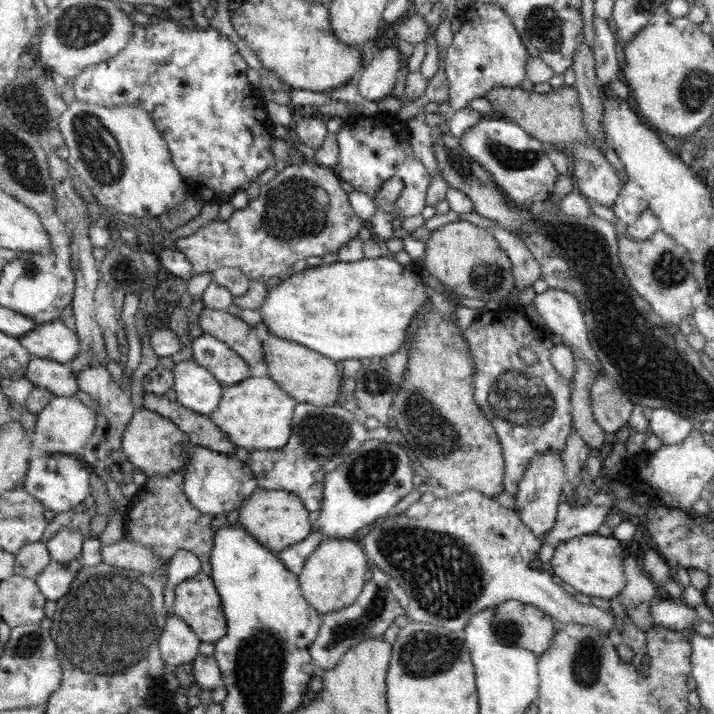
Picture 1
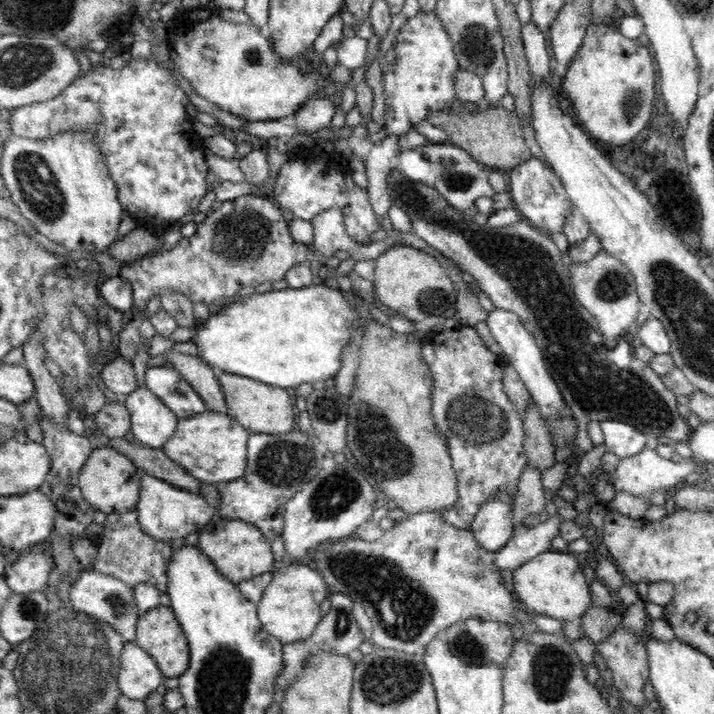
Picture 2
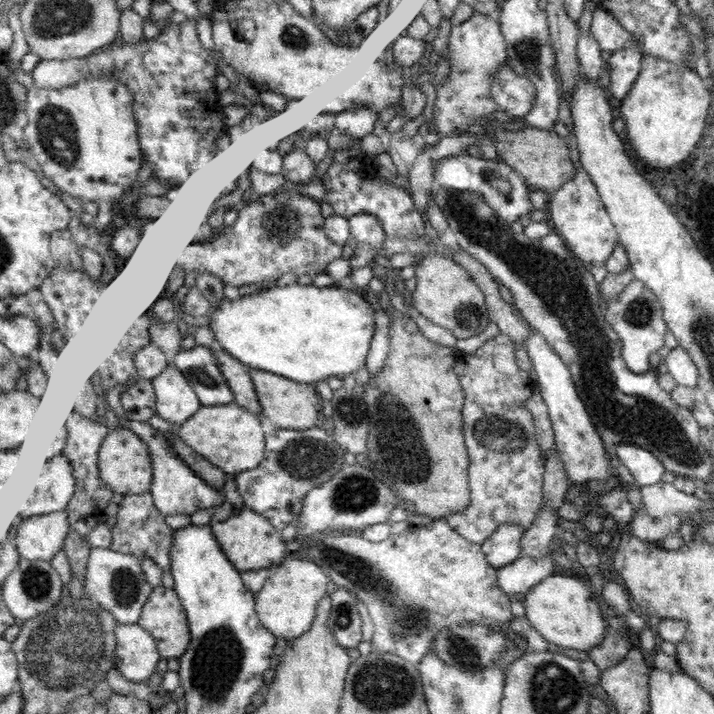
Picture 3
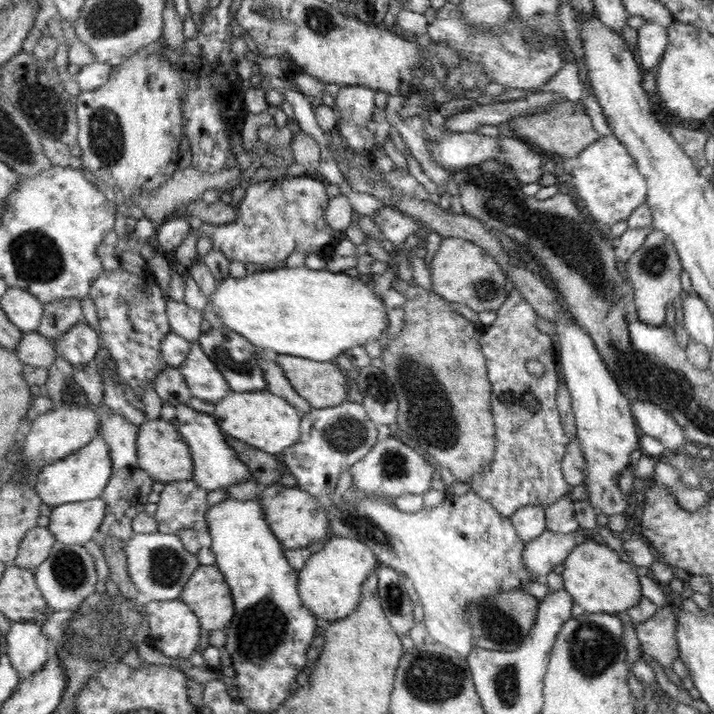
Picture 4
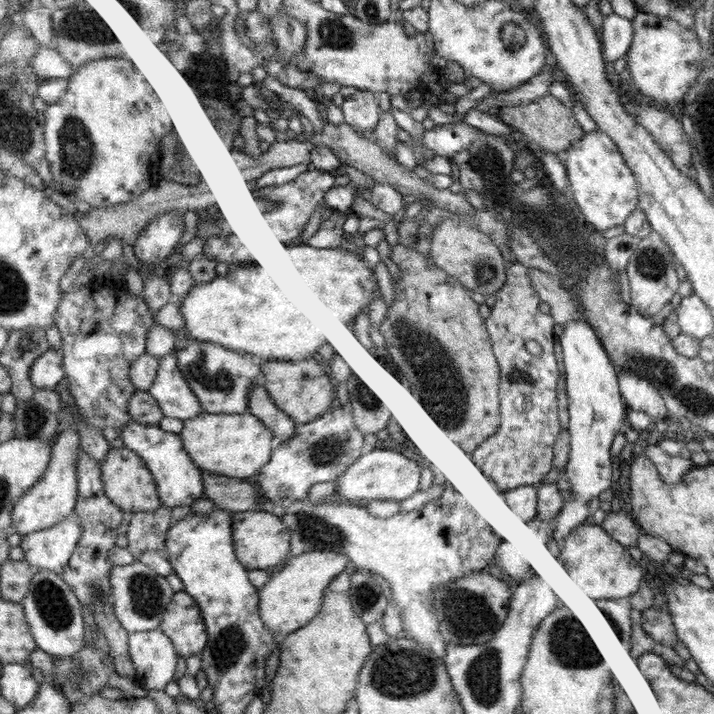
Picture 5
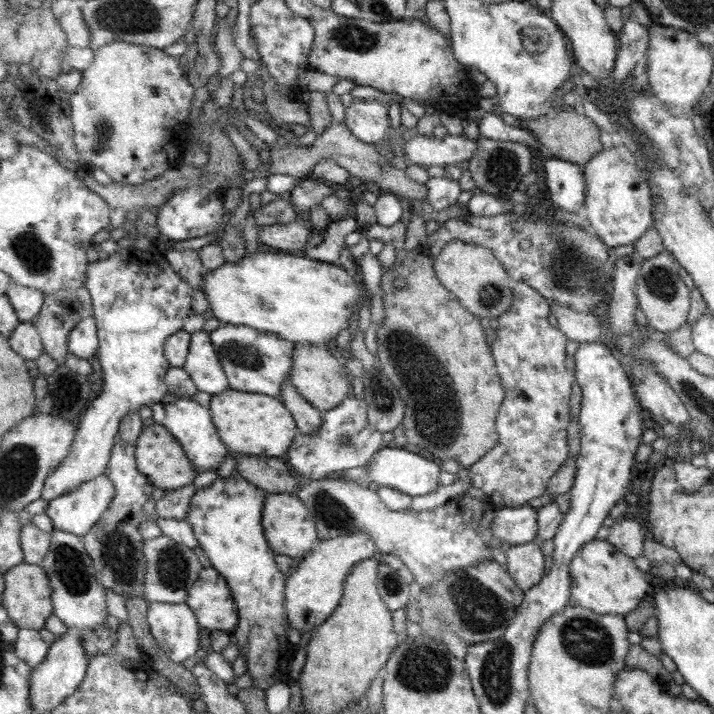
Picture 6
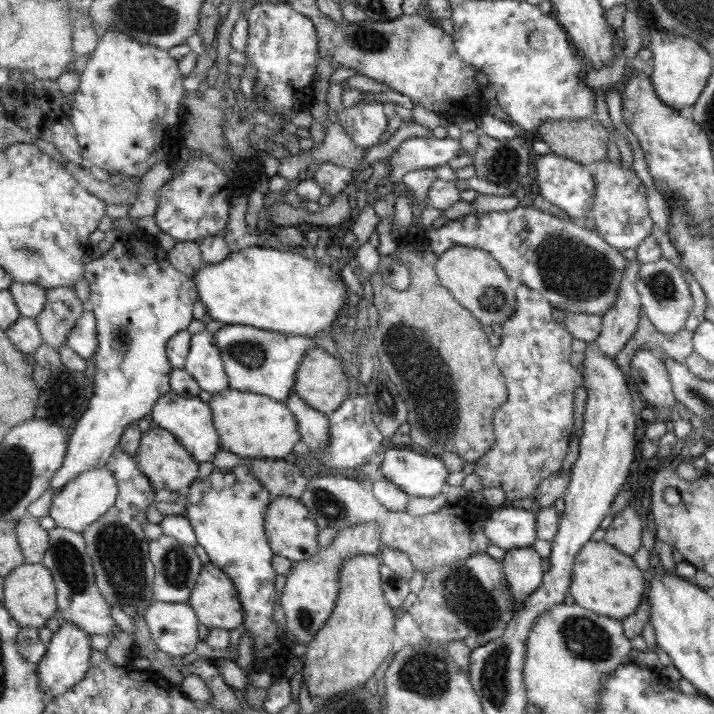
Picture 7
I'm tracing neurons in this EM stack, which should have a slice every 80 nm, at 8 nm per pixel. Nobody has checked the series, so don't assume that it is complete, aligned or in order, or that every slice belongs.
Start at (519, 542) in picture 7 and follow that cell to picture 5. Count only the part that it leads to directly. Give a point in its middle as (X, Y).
(524, 505)

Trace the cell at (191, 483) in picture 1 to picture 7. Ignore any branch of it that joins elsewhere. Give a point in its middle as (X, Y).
(192, 421)

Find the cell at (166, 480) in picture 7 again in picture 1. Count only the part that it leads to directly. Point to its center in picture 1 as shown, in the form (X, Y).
(156, 446)

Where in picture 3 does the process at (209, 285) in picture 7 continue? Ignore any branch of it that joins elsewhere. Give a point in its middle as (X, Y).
(307, 334)

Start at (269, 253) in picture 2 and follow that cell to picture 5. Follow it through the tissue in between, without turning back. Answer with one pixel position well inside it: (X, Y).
(299, 200)

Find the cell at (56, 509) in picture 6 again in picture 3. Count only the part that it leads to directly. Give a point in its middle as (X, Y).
(39, 538)

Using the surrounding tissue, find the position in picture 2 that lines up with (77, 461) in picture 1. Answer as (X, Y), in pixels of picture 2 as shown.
(32, 501)

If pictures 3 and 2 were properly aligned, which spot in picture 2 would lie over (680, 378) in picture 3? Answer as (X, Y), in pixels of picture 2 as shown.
(655, 349)

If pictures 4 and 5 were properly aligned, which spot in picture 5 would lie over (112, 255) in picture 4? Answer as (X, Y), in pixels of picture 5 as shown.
(82, 284)

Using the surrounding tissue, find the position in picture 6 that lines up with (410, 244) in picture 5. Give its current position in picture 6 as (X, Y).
(414, 259)

